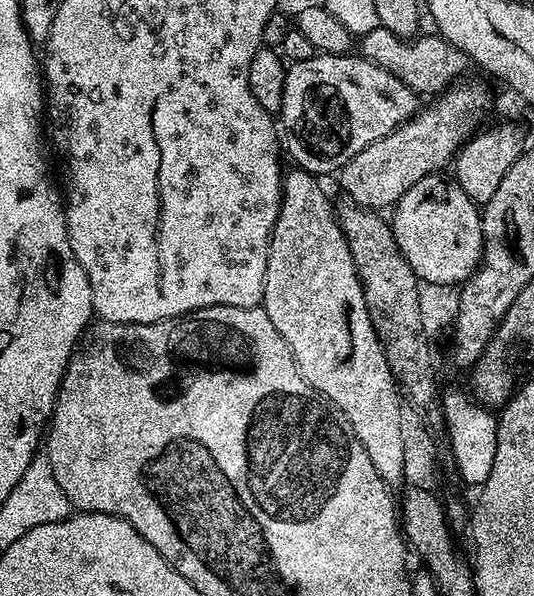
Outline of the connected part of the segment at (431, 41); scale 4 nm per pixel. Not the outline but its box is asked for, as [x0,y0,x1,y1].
[359,26,467,97]

